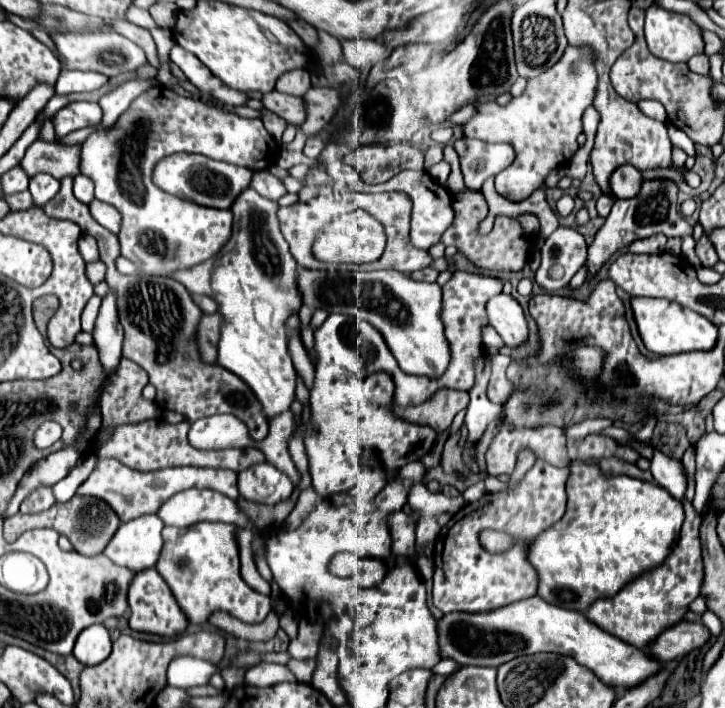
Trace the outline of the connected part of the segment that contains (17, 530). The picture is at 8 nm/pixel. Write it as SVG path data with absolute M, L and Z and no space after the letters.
M71 498L65 504L55 504L45 512L37 512L37 514L15 514L11 518L7 518L5 526L3 526L3 536L7 542L15 542L19 538L19 534L23 534L25 530L31 528L53 528L59 534L67 536L73 544L73 548L83 554L83 556L95 556L101 554L105 550L105 546L109 544L109 540L113 538L113 534L117 532L121 520L119 516L111 510L111 506L99 498Z

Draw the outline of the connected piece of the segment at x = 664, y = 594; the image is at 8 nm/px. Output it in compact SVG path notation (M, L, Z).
M683 500L683 506L685 506L685 522L681 528L679 546L675 546L675 552L671 552L667 566L659 566L659 570L651 570L651 574L643 574L639 582L633 582L631 586L627 586L627 590L615 594L615 598L605 598L603 602L595 602L595 606L591 606L591 610L587 610L585 614L593 624L597 624L605 632L621 638L623 642L635 648L651 646L651 642L663 630L681 622L689 610L689 604L701 592L703 578L705 578L703 554L699 544L701 518L695 514L691 502Z

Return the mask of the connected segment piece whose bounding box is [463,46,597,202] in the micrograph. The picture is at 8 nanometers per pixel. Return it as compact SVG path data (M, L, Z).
M567 46L561 62L551 66L551 70L543 72L539 78L529 80L525 92L511 98L507 106L495 102L477 106L477 114L463 124L465 136L485 142L505 142L515 150L515 162L495 176L495 190L501 196L513 202L529 198L533 190L543 184L549 170L571 160L577 150L577 136L583 132L581 114L591 106L591 98L595 96L595 82L591 58L587 58L583 50Z

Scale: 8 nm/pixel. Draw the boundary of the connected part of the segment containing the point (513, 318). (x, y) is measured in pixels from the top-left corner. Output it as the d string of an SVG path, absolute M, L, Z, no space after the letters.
M501 292L487 302L487 318L507 346L517 346L527 338L527 320L519 302Z

